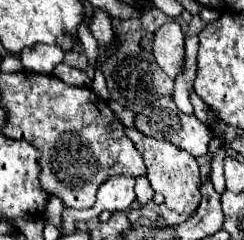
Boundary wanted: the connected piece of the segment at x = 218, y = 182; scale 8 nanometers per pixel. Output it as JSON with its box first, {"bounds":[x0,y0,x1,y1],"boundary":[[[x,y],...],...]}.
{"bounds":[210,151,226,193],"boundary":[[[220,151],[220,155],[216,155],[216,159],[212,159],[212,173],[210,173],[210,179],[212,179],[212,185],[218,193],[222,193],[226,187],[224,187],[224,169],[222,169],[222,161],[224,161],[224,155],[226,151]]]}

